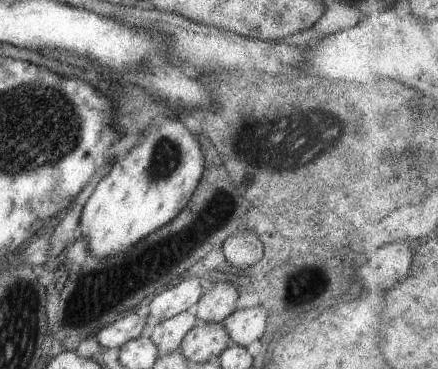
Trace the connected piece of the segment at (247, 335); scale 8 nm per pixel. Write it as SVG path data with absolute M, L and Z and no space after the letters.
M263 307L234 310L223 319L230 343L245 347L266 334L271 312Z

